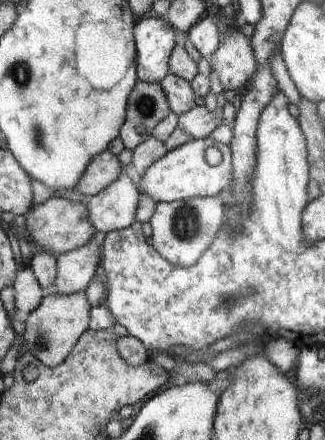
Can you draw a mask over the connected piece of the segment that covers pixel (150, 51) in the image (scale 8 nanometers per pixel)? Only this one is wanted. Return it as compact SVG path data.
M143 17L135 24L136 78L146 84L158 84L170 73L169 58L182 35L162 17Z

